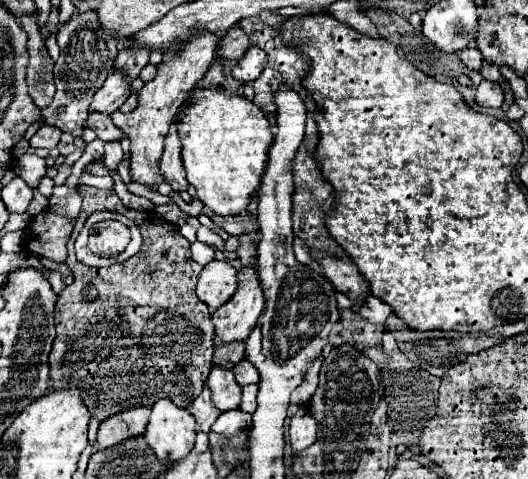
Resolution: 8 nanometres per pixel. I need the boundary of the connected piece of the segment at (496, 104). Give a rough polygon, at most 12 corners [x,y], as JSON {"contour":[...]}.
{"contour":[[483,80],[475,92],[481,106],[501,108],[503,90],[499,82]]}

